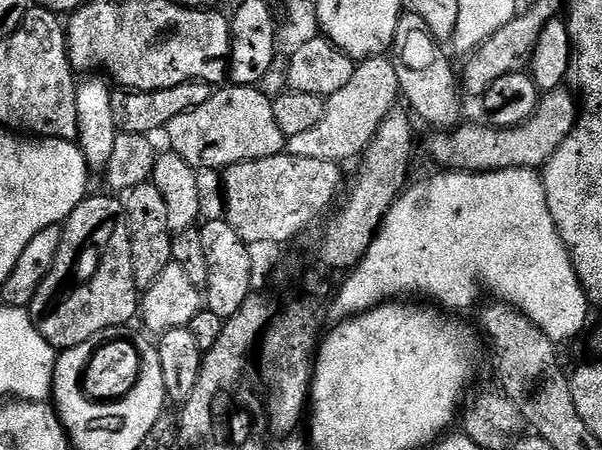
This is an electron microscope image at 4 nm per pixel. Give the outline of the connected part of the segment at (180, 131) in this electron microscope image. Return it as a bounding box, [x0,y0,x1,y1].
[164,84,288,171]

